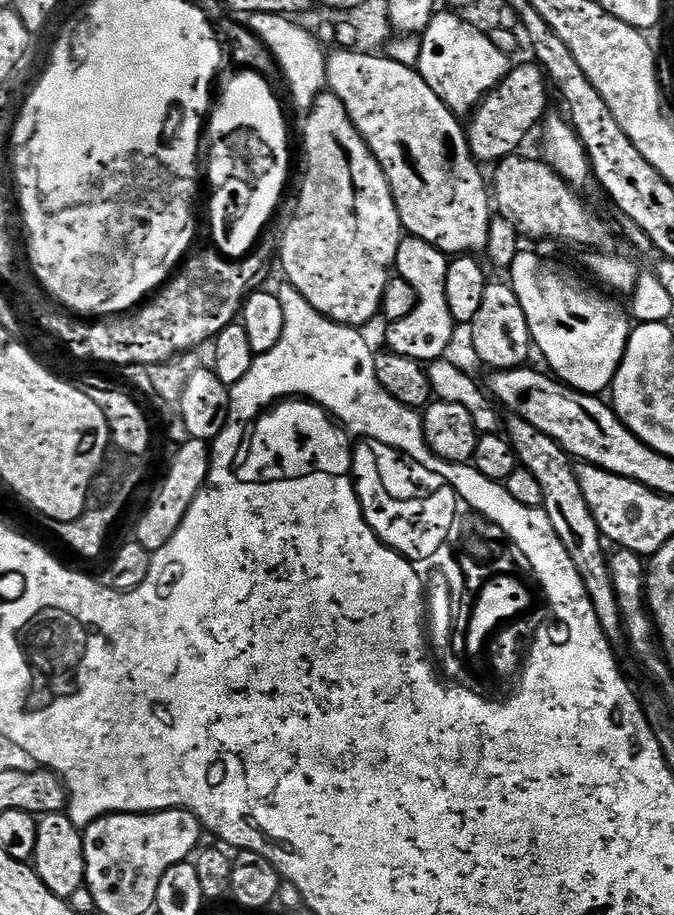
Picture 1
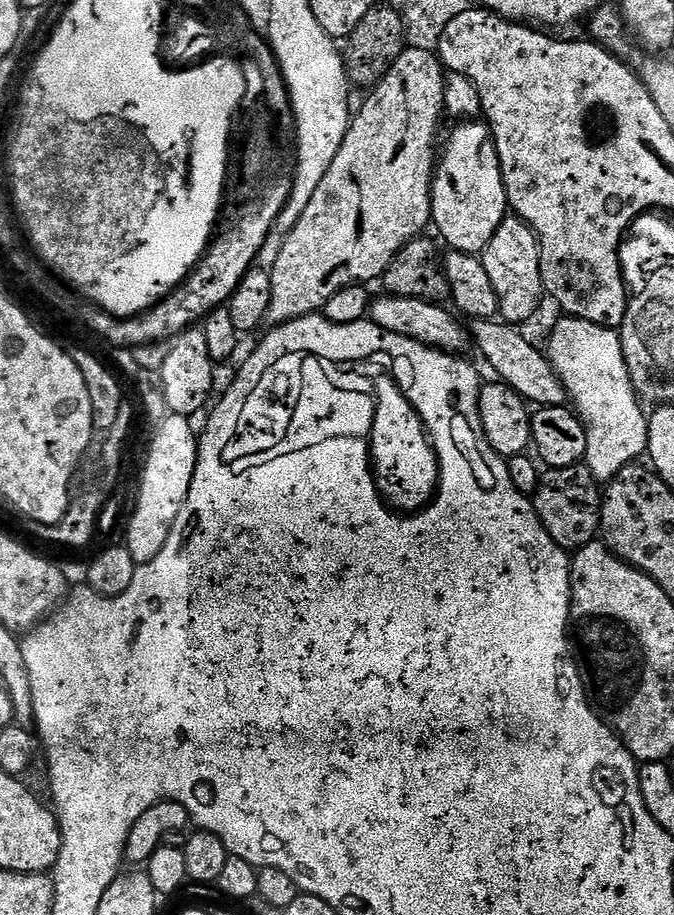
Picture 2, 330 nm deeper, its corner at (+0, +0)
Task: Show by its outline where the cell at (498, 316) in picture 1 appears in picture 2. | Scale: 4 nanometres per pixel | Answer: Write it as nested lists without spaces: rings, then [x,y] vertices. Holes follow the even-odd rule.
[[[515,214],[505,216],[494,238],[485,246],[482,259],[496,295],[499,319],[511,326],[524,326],[520,324],[526,323],[539,310],[540,299],[546,296],[540,269],[540,244],[534,230]]]

